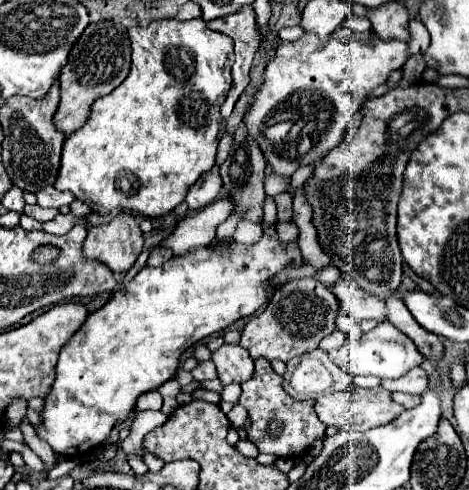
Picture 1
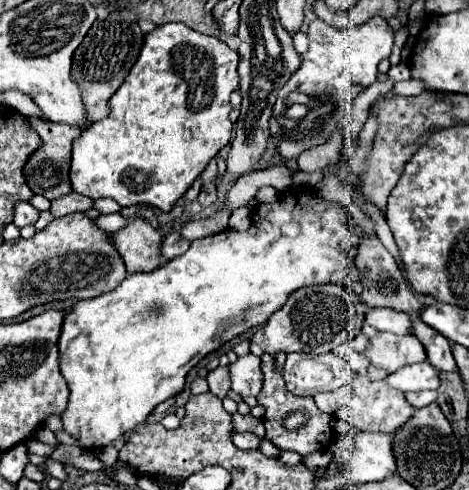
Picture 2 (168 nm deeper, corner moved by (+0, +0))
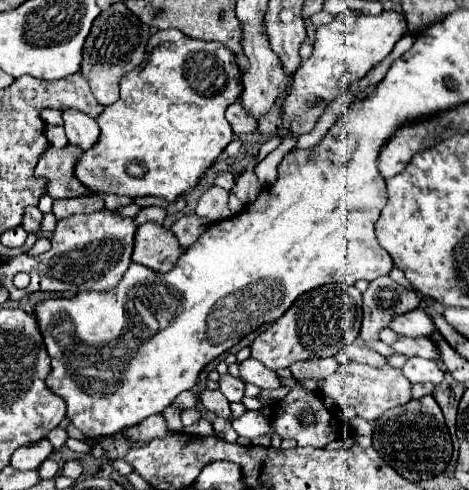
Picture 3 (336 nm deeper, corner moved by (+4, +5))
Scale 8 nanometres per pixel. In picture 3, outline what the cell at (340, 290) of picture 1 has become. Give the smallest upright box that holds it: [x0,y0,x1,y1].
[390,308,436,338]

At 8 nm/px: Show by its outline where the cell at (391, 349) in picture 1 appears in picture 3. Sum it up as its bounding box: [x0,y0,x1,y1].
[392,336,440,360]

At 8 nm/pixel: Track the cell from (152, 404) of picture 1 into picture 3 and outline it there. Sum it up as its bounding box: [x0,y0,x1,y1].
[174,392,198,410]

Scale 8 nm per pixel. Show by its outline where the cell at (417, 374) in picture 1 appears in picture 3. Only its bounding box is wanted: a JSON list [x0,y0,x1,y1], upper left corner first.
[402,358,444,384]

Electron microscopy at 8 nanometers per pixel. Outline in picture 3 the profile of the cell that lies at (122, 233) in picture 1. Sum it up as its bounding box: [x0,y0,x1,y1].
[132,222,184,272]

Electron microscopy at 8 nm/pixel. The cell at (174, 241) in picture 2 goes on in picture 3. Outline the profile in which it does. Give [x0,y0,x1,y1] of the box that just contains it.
[172,214,210,250]

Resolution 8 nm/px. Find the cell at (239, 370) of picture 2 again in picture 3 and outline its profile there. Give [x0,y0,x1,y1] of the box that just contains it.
[240,358,282,390]

